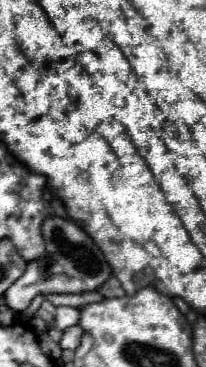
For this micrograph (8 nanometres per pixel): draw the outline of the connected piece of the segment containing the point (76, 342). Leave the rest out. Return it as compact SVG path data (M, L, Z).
M70 326L70 328L66 328L60 346L62 346L62 348L68 348L68 350L76 350L76 348L80 346L82 334L84 334L84 330L82 330L80 326Z

